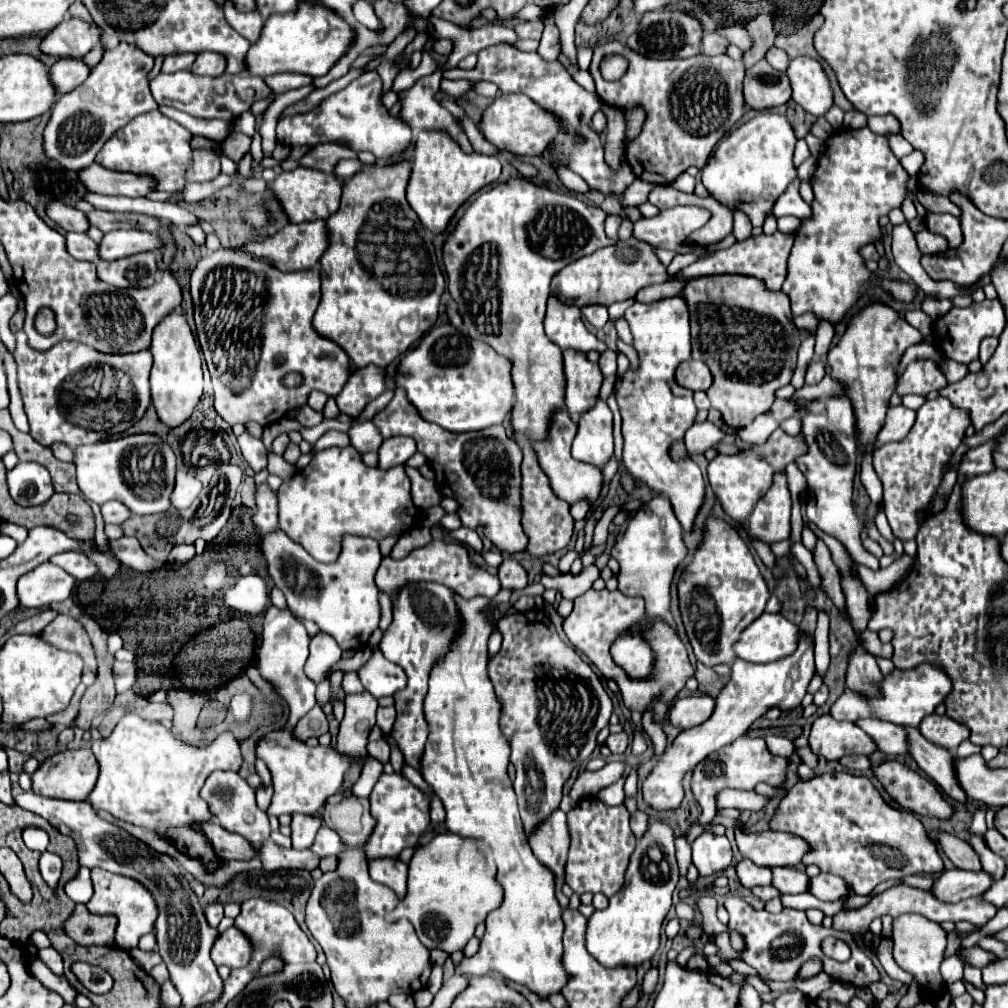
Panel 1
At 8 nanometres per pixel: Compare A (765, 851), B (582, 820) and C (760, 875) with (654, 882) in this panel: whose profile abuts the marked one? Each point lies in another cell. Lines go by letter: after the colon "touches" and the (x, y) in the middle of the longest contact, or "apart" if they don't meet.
A: apart
B: touches (625, 870)
C: apart

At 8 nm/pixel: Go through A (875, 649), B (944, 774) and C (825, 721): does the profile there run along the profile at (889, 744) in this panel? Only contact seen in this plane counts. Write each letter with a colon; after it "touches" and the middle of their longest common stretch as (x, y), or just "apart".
A: apart
B: touches (905, 738)
C: touches (866, 734)

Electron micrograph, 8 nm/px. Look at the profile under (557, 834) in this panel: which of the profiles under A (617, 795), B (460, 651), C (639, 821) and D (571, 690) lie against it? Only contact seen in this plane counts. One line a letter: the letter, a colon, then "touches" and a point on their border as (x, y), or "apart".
A: apart
B: touches (548, 868)
C: apart
D: touches (542, 820)

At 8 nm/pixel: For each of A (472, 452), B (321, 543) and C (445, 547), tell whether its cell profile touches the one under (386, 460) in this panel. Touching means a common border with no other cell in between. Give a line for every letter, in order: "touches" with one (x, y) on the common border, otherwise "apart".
A: touches (414, 442)
B: touches (390, 467)
C: apart

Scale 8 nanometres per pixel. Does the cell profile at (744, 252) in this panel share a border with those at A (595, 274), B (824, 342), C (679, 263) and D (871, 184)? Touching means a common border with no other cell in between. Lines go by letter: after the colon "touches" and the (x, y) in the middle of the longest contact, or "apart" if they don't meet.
A: touches (652, 284)
B: apart
C: touches (685, 266)
D: touches (787, 261)

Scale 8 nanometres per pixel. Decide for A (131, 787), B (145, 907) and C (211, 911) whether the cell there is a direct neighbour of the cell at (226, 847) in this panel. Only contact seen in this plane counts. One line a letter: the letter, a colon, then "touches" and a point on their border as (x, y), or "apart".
A: touches (205, 838)
B: apart
C: apart

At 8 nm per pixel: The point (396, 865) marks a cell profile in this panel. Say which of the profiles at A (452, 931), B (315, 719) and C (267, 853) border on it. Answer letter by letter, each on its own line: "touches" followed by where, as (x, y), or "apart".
A: touches (406, 881)
B: apart
C: apart

